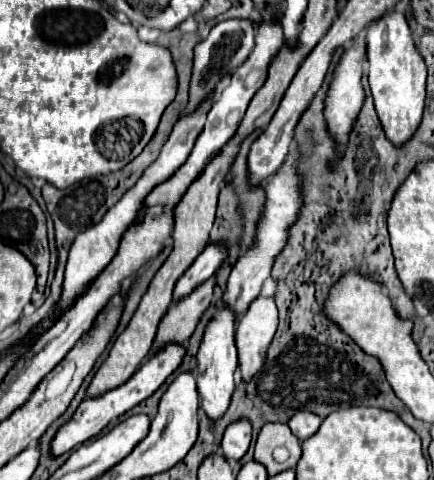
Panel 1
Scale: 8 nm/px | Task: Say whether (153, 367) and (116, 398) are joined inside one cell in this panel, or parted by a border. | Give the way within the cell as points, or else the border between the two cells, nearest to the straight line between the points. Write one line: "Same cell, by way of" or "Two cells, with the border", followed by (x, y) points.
Same cell, by way of (135, 382)

